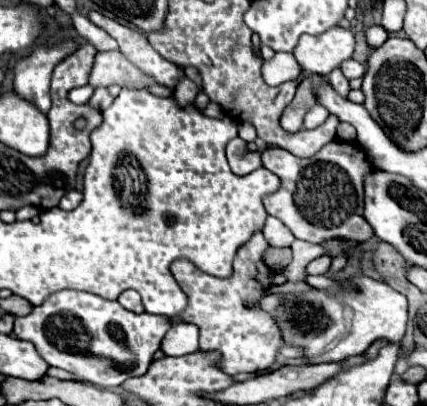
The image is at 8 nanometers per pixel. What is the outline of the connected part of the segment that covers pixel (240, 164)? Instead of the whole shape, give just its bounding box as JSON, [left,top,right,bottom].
[227,137,261,175]

